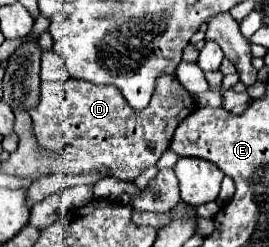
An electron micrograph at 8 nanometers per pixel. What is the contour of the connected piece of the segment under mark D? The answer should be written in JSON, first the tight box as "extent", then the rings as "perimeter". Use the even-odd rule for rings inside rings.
{"extent":[29,74,197,182],"perimeter":[[[175,74],[157,78],[153,98],[143,112],[135,112],[115,86],[95,86],[85,80],[69,78],[65,82],[41,82],[39,104],[29,110],[29,116],[33,120],[33,136],[37,138],[37,144],[43,150],[51,150],[61,156],[61,160],[65,162],[65,176],[85,174],[105,166],[109,170],[109,176],[123,182],[133,182],[145,168],[157,164],[161,154],[169,148],[175,128],[185,116],[195,112],[195,106],[197,104],[193,96],[185,90]]]}

